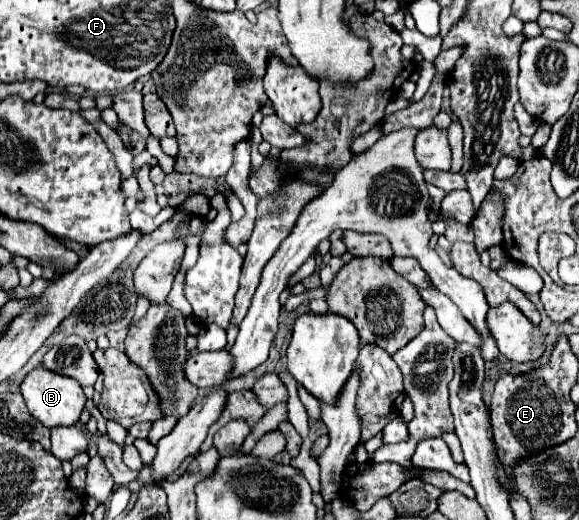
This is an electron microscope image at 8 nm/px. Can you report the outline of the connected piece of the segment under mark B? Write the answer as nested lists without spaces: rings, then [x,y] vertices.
[[[36,367],[26,375],[26,379],[20,385],[20,391],[24,395],[24,401],[28,405],[28,411],[32,417],[36,417],[42,425],[48,429],[52,427],[70,427],[76,425],[80,419],[80,413],[86,405],[86,395],[76,381],[68,377],[60,377],[58,373],[46,373],[44,367]]]

